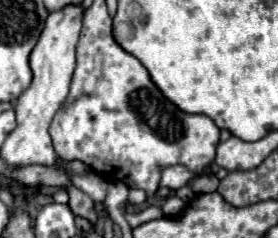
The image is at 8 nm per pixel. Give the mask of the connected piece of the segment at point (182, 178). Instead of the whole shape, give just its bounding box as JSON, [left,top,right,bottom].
[160,164,194,190]

